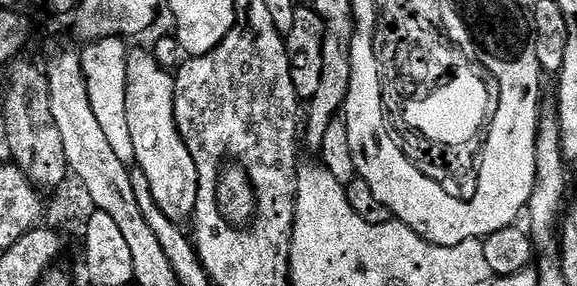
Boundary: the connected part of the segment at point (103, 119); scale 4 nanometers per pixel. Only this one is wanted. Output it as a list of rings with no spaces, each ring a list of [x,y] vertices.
[[[110,36],[106,40],[96,40],[81,49],[82,70],[86,79],[88,102],[92,102],[92,114],[100,122],[100,130],[112,146],[116,158],[128,166],[134,164],[132,134],[128,134],[128,110],[126,109],[126,54],[128,44],[125,39]]]

